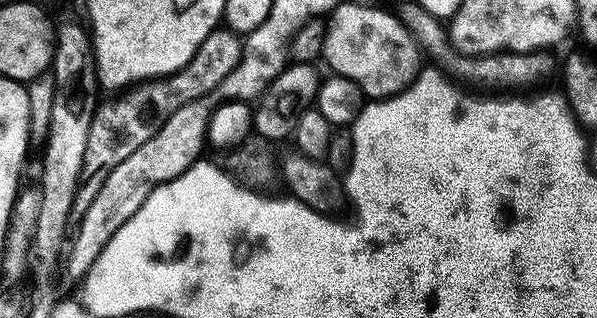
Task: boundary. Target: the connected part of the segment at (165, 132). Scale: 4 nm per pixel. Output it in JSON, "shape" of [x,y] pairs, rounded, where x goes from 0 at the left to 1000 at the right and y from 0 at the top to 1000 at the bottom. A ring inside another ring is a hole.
{"shape":[[[333,314],[300,336],[300,349],[293,349],[293,362],[286,362],[286,374],[280,374],[280,387],[273,387],[273,399],[266,399],[266,412],[253,425],[240,462],[213,487],[213,500],[206,500],[206,513],[199,513],[199,525],[179,550],[173,588],[154,626],[136,695],[127,698],[129,736],[122,745],[122,774],[114,774],[106,821],[111,874],[116,868],[119,881],[134,887],[159,814],[166,814],[173,777],[179,777],[186,739],[193,739],[193,726],[199,726],[199,714],[206,714],[206,701],[213,701],[213,689],[219,689],[233,651],[240,651],[246,613],[253,613],[260,588],[307,550],[307,538],[318,531],[333,503],[338,491],[337,465],[347,456],[353,358],[352,333],[343,327],[342,314]]]}

